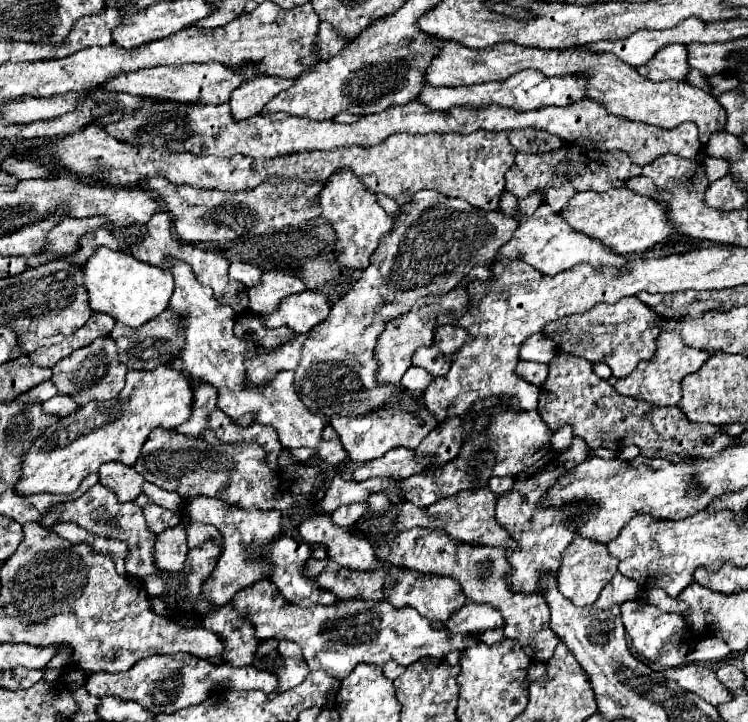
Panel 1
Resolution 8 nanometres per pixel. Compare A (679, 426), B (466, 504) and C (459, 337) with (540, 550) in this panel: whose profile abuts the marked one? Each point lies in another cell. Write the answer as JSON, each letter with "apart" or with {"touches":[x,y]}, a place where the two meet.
{"A":{"touches":[583,441]},"B":{"touches":[504,528]},"C":"apart"}

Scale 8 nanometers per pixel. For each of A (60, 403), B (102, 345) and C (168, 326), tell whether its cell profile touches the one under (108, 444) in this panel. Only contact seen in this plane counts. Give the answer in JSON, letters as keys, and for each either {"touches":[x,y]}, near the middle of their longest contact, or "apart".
{"A":{"touches":[69,413]},"B":{"touches":[109,399]},"C":{"touches":[152,368]}}

